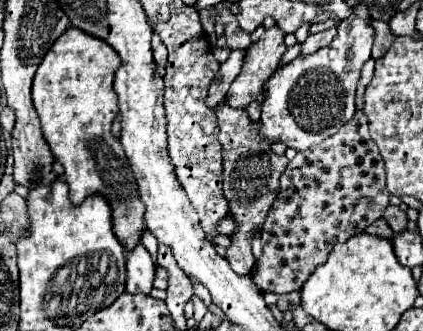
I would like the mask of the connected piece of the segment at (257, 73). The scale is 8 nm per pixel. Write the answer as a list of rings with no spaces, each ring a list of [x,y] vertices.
[[[275,25],[267,29],[259,41],[247,47],[243,69],[231,83],[231,89],[227,93],[227,103],[231,107],[247,107],[261,93],[263,83],[271,77],[281,61],[281,55],[287,49],[283,37],[285,33]]]

